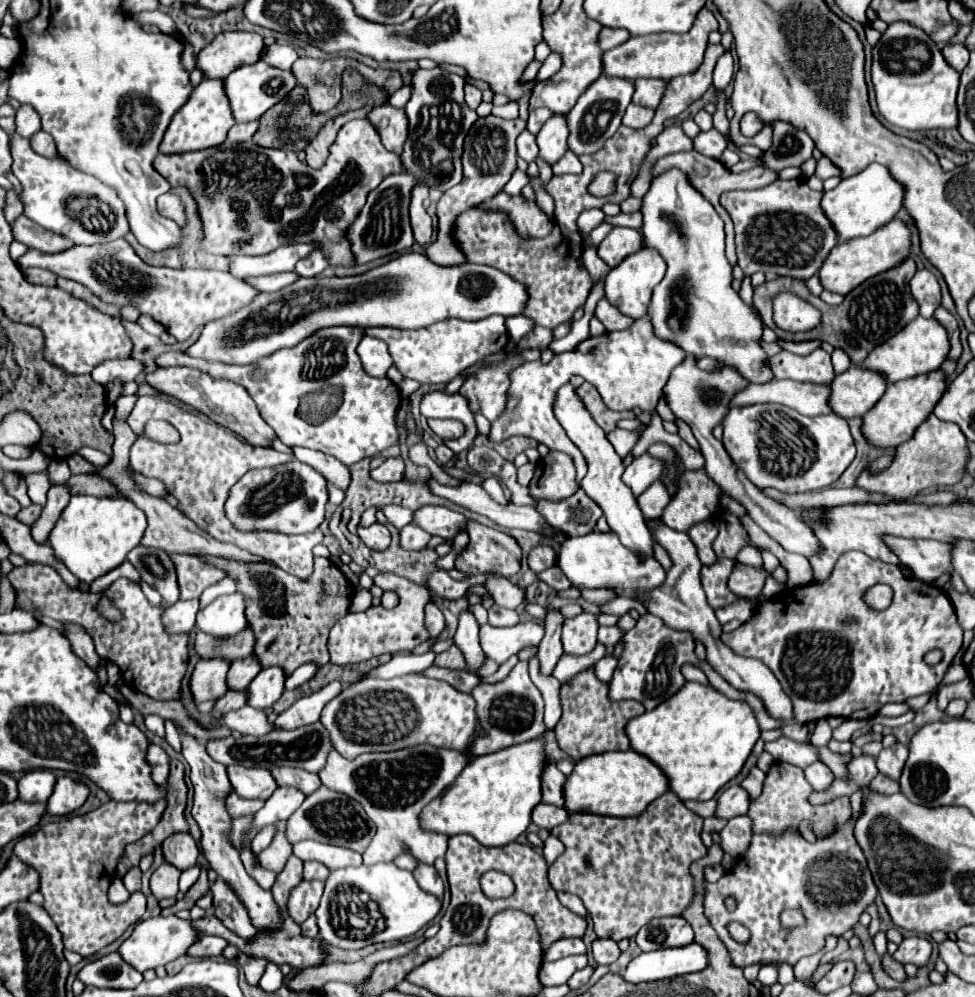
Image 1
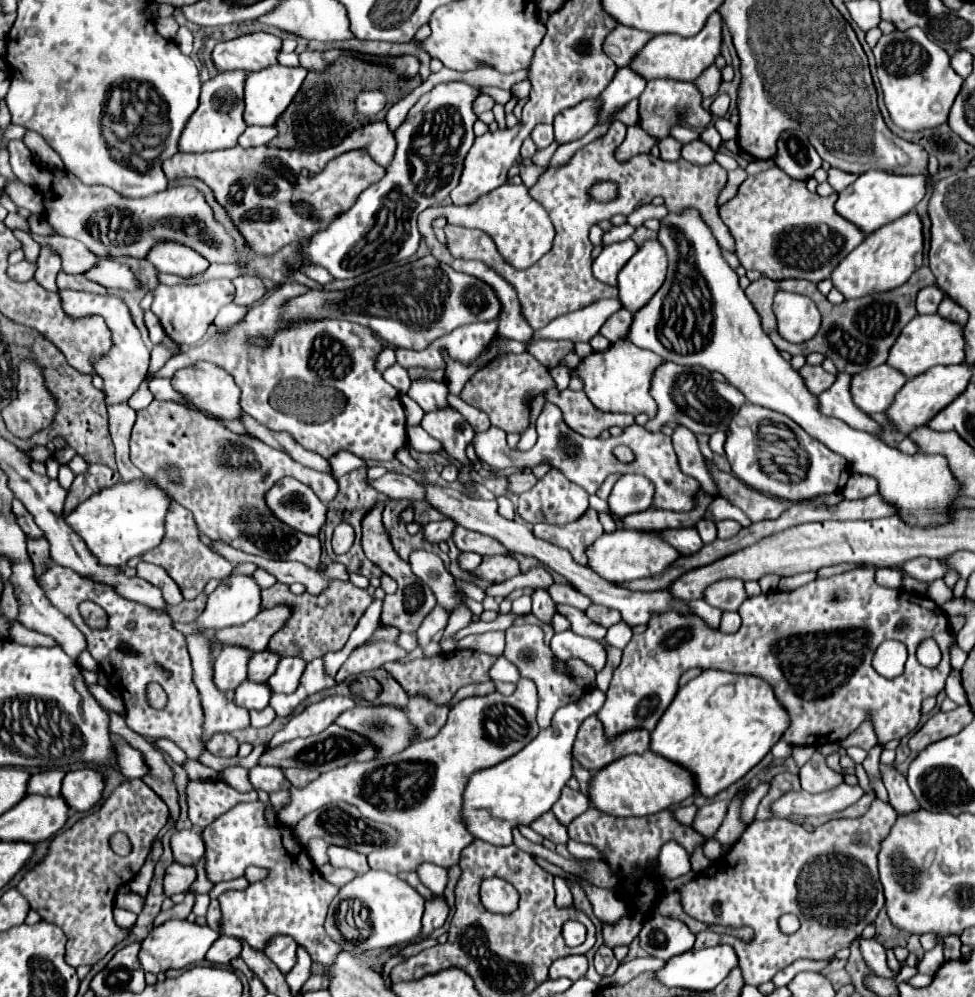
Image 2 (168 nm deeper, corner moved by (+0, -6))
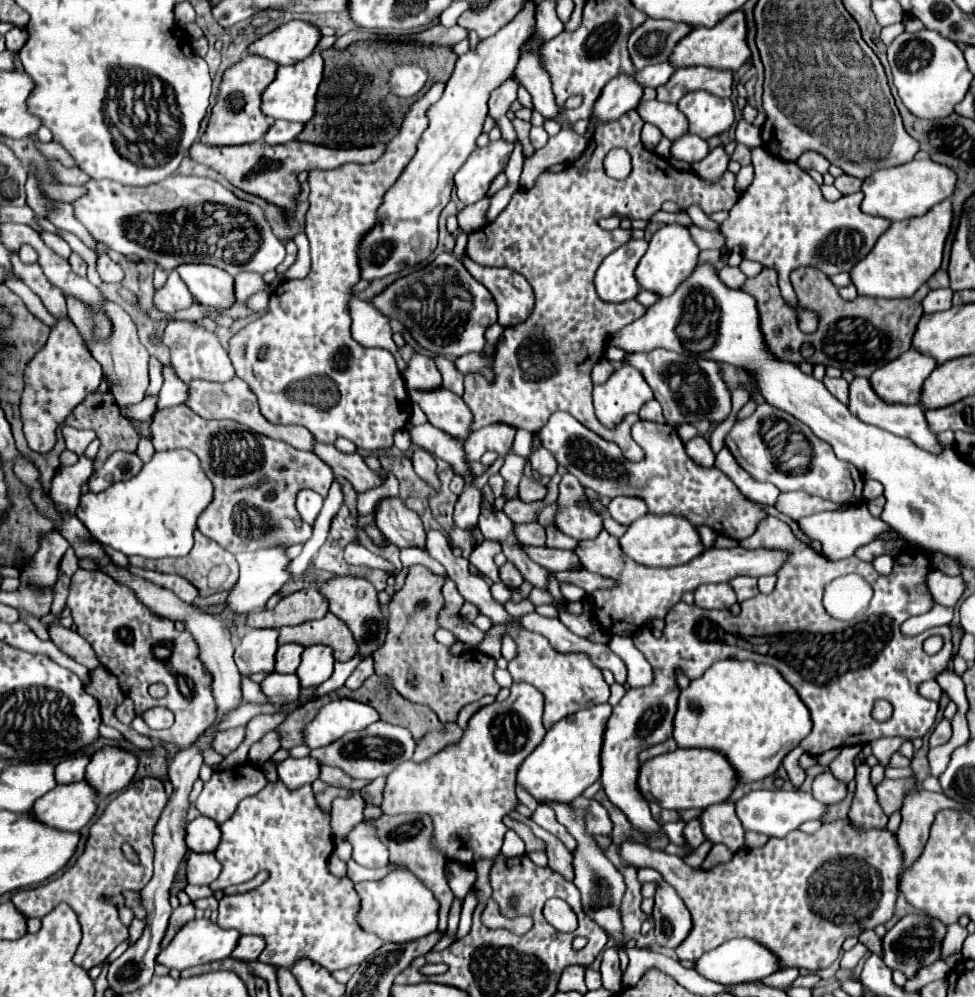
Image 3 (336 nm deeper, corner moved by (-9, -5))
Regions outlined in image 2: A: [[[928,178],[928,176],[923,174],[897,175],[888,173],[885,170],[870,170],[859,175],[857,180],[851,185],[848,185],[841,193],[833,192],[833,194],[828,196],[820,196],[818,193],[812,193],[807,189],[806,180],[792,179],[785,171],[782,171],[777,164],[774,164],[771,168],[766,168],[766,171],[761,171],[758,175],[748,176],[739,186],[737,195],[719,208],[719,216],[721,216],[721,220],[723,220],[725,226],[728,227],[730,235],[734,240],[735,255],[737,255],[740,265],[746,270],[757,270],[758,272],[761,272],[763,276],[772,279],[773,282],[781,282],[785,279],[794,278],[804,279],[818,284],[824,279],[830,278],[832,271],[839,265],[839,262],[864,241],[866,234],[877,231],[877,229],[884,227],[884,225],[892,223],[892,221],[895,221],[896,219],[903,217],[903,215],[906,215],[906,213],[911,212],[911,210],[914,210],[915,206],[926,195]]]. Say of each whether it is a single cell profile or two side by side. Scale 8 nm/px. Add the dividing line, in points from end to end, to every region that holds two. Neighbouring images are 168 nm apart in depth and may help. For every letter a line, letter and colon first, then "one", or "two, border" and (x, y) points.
A: two, border (838, 193), (834, 208), (842, 216), (858, 226), (865, 234)

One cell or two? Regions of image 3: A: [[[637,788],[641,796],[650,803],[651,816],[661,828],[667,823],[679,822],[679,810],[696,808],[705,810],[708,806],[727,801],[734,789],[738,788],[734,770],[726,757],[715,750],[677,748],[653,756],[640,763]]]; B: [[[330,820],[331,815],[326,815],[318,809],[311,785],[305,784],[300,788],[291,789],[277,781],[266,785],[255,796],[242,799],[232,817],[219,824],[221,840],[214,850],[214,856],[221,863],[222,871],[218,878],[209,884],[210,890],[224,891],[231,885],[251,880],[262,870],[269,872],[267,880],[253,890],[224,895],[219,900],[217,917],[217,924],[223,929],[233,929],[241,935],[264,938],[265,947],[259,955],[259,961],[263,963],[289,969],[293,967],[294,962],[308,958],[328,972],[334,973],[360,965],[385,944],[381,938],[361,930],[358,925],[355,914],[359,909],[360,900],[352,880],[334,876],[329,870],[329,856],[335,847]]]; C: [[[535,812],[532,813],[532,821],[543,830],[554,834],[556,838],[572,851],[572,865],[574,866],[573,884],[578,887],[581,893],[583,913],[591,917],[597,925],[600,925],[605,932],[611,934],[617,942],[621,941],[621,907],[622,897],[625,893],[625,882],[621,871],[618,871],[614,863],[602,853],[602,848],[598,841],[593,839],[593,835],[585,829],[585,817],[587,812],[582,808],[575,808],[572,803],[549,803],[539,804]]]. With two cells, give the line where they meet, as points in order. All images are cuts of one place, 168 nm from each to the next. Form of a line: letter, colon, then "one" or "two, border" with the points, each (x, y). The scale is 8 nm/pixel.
A: two, border (650, 803), (653, 800), (664, 808), (672, 808), (677, 811)
B: one
C: two, border (549, 804), (554, 816), (575, 841), (572, 852)

